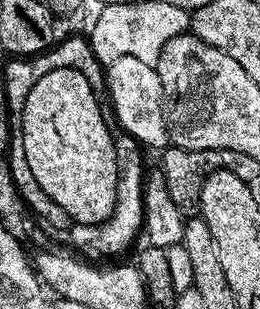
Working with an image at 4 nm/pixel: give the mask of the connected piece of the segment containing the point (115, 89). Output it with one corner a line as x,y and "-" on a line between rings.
132,56
120,57
107,65
106,79
119,127
127,130
141,145
163,149
169,143
168,127
164,121
162,82
155,67

